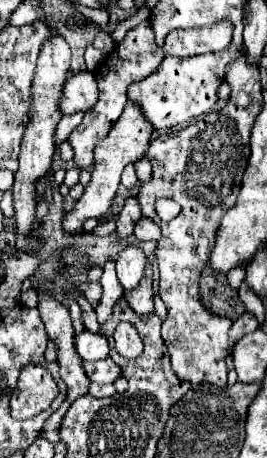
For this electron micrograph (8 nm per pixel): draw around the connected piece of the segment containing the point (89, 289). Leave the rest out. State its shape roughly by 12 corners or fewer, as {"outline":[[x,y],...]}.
{"outline":[[82,284],[78,290],[94,308],[100,304],[102,286]]}

